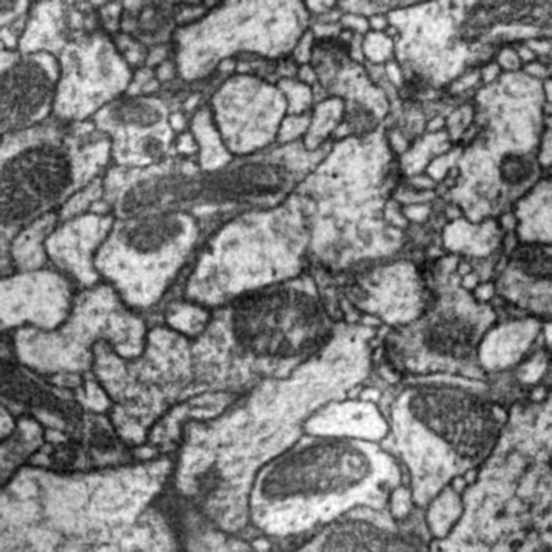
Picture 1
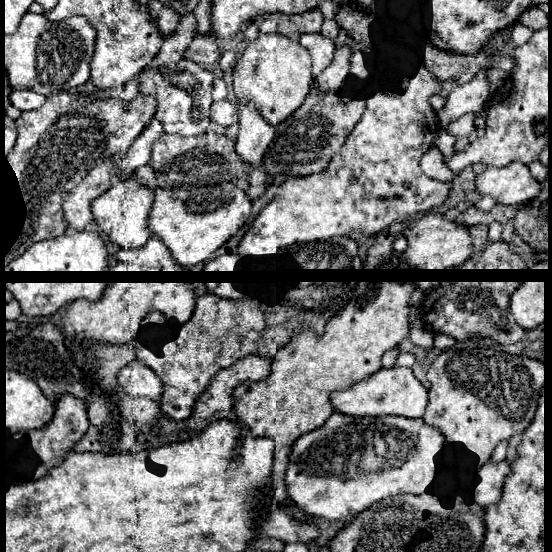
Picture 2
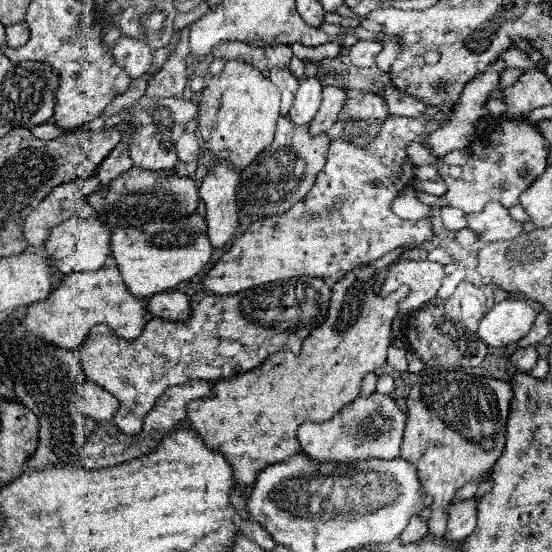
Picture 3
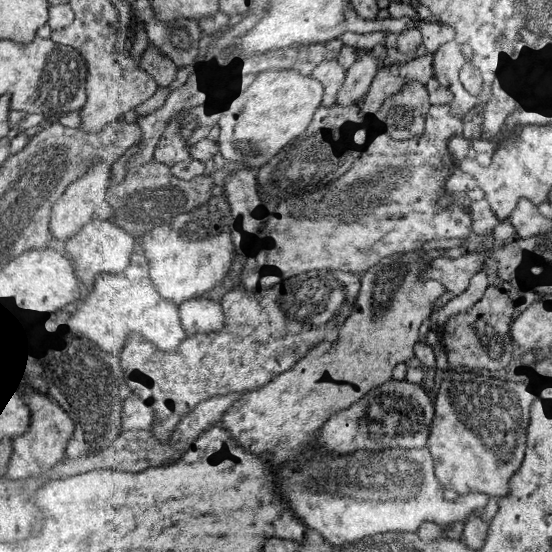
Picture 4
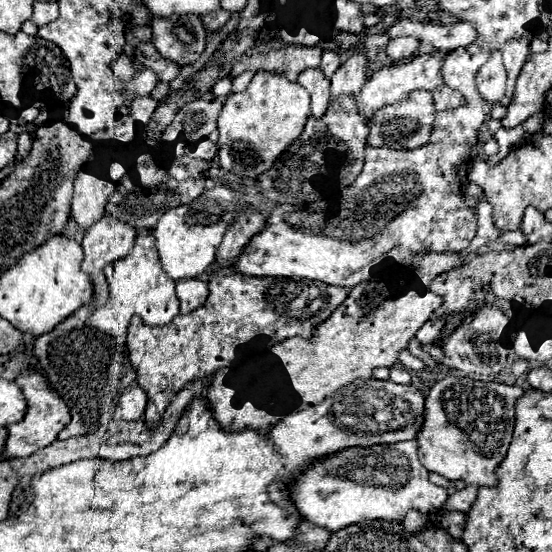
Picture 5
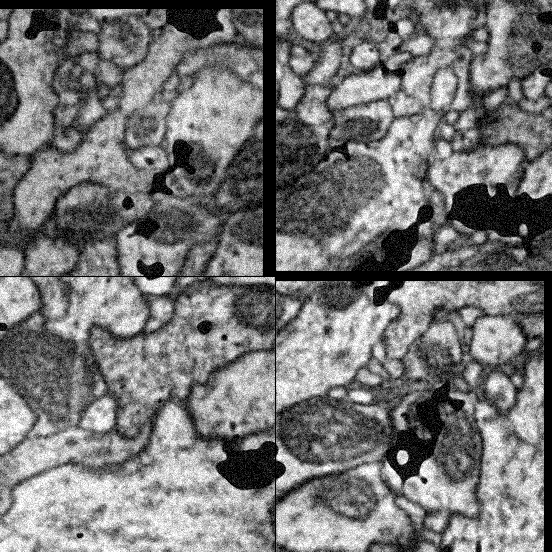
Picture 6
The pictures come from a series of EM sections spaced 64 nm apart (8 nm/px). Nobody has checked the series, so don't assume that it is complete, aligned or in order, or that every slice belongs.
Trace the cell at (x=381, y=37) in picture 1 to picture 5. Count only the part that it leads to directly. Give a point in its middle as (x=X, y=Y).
(x=401, y=48)

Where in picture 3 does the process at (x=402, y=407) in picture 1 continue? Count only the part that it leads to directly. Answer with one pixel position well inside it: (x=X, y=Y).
(x=455, y=426)

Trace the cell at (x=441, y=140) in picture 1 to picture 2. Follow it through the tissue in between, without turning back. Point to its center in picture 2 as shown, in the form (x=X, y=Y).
(x=465, y=100)

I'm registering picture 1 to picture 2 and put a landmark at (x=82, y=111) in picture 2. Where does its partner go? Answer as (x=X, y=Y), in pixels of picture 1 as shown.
(x=38, y=152)

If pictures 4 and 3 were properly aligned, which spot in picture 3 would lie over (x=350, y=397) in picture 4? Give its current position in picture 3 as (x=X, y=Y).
(x=317, y=411)

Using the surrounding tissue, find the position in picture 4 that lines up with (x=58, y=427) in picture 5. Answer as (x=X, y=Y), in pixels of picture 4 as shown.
(x=63, y=436)

